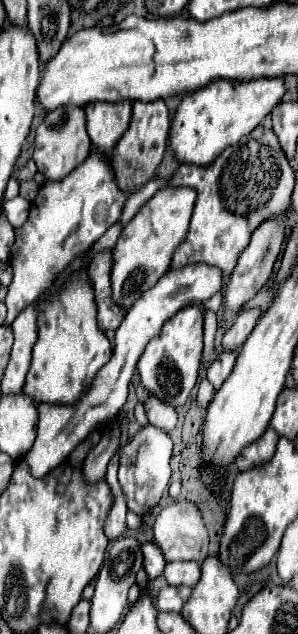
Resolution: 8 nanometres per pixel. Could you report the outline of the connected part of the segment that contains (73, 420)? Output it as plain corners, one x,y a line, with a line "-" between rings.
194,263
186,265
184,269
170,269
152,289
148,289
126,313
120,329
116,331
116,345
112,349
110,361
98,371
94,383
90,385
88,393
80,397
74,405
48,405
48,403
38,403
38,435
32,445
32,449
24,455
28,461
28,467
32,469
34,477
44,477
60,461
66,461
68,455
74,451
74,447
86,439
92,427
108,423
116,417
116,413
122,409
128,397
128,385
132,379
132,373
136,369
136,363
146,347
146,343
160,333
162,325
170,321
182,307
190,303
202,303
214,293
222,289
222,271
206,265
206,263

